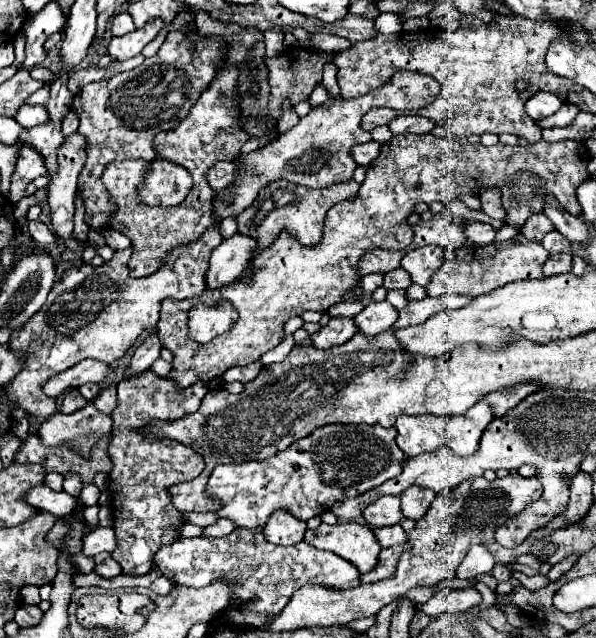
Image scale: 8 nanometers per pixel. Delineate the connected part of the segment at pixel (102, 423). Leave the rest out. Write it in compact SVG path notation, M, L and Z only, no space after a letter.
M88 401L86 407L70 415L64 413L52 415L40 425L38 433L46 445L58 445L62 441L70 441L74 451L86 457L90 453L90 447L94 445L94 439L106 435L110 429L112 429L112 417L102 415L102 411L94 409L94 403Z

